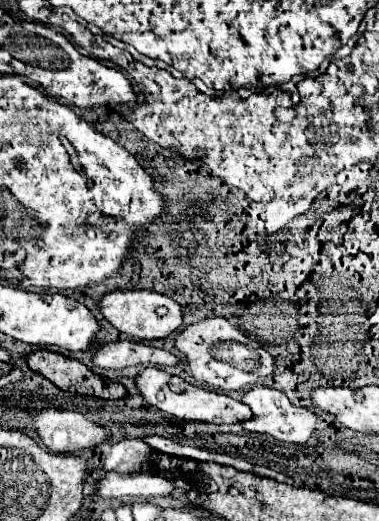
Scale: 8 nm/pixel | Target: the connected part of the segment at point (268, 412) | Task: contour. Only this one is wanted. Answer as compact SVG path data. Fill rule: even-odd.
M253 387L249 393L245 393L241 397L243 403L247 403L253 411L253 419L243 423L245 431L259 431L259 433L267 433L279 441L285 443L307 443L311 433L315 431L315 423L319 423L319 415L315 411L311 411L309 407L295 407L289 403L287 395L271 389L271 387Z

